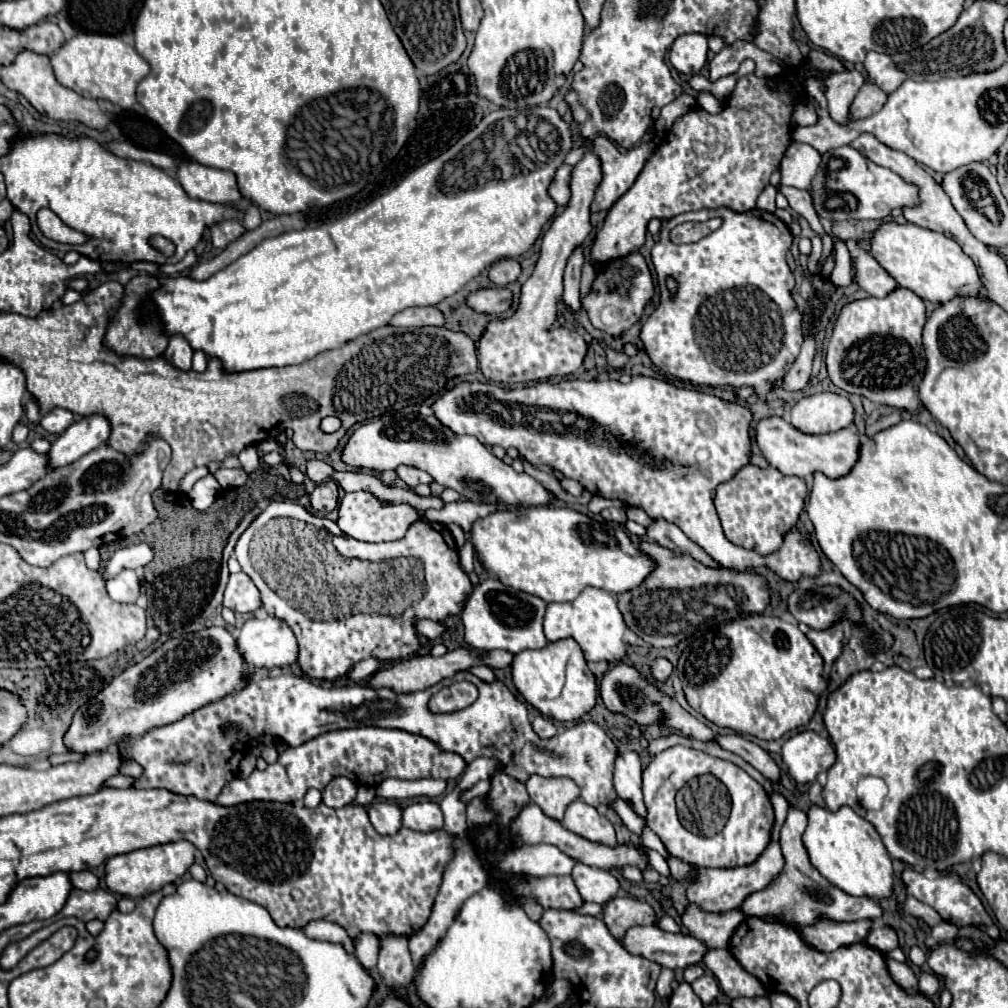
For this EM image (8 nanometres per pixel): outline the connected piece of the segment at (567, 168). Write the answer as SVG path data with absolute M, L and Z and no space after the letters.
M562 165L550 185L550 195L560 207L566 207L570 201L570 179L572 179L572 165Z

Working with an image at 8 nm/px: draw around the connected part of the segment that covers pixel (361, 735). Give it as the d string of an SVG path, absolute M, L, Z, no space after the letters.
M358 727L358 729L338 729L318 735L298 747L286 747L274 765L264 771L254 769L248 777L232 779L216 799L220 805L238 805L246 801L282 801L296 803L302 801L304 793L314 787L322 791L334 777L348 777L350 781L376 787L388 777L398 779L458 779L466 769L466 761L450 751L442 751L434 741L414 735L402 729L382 729L382 727Z

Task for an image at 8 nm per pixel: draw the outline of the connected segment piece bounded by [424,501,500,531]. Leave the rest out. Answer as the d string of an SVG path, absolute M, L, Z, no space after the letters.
M456 501L456 503L448 503L444 509L428 509L426 511L426 519L428 521L436 521L436 523L442 523L442 525L450 525L450 523L456 523L460 525L462 529L470 531L470 525L486 515L486 513L492 513L500 507L500 503L472 503L472 501Z

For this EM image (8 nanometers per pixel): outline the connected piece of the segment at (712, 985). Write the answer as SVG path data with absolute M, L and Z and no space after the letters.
M702 975L702 977L698 977L694 983L692 983L692 989L694 989L694 993L702 999L702 1003L704 1005L708 1005L708 1003L712 1003L714 999L716 999L716 995L718 995L718 983L716 983L716 979L712 977L712 975Z

